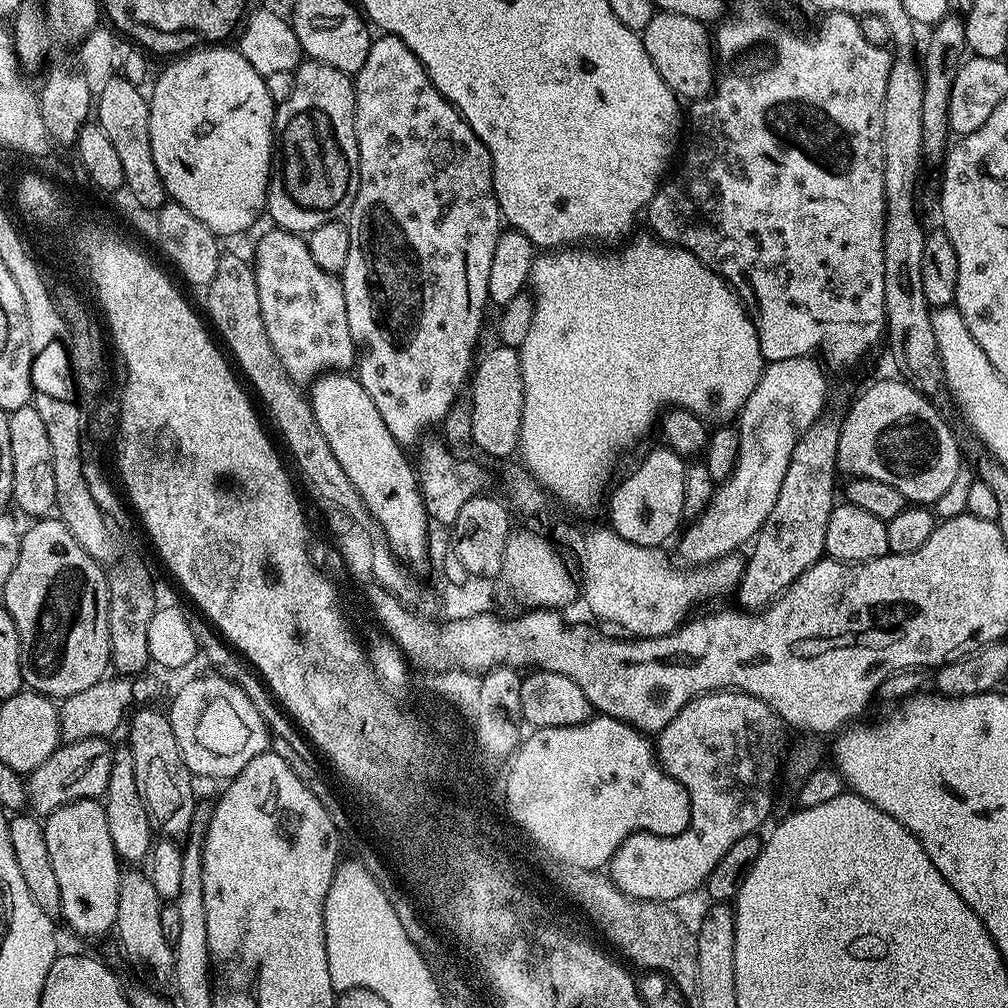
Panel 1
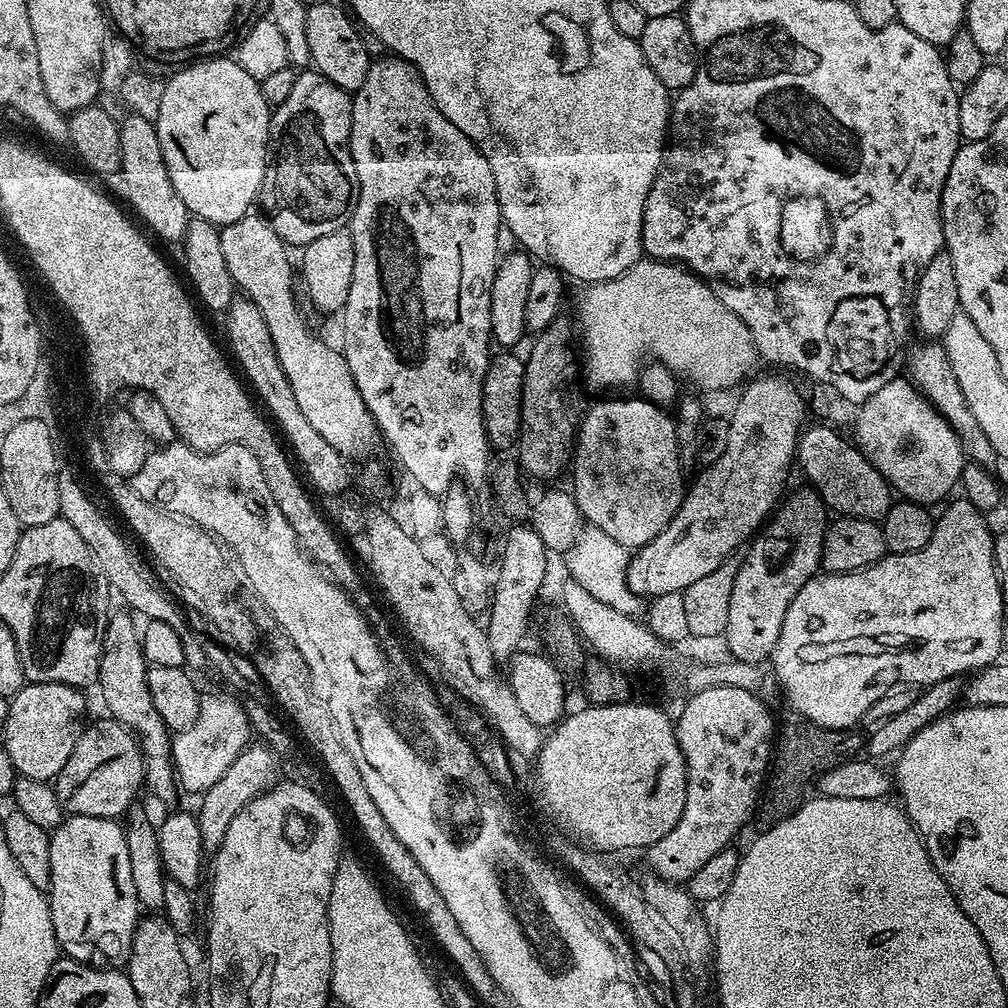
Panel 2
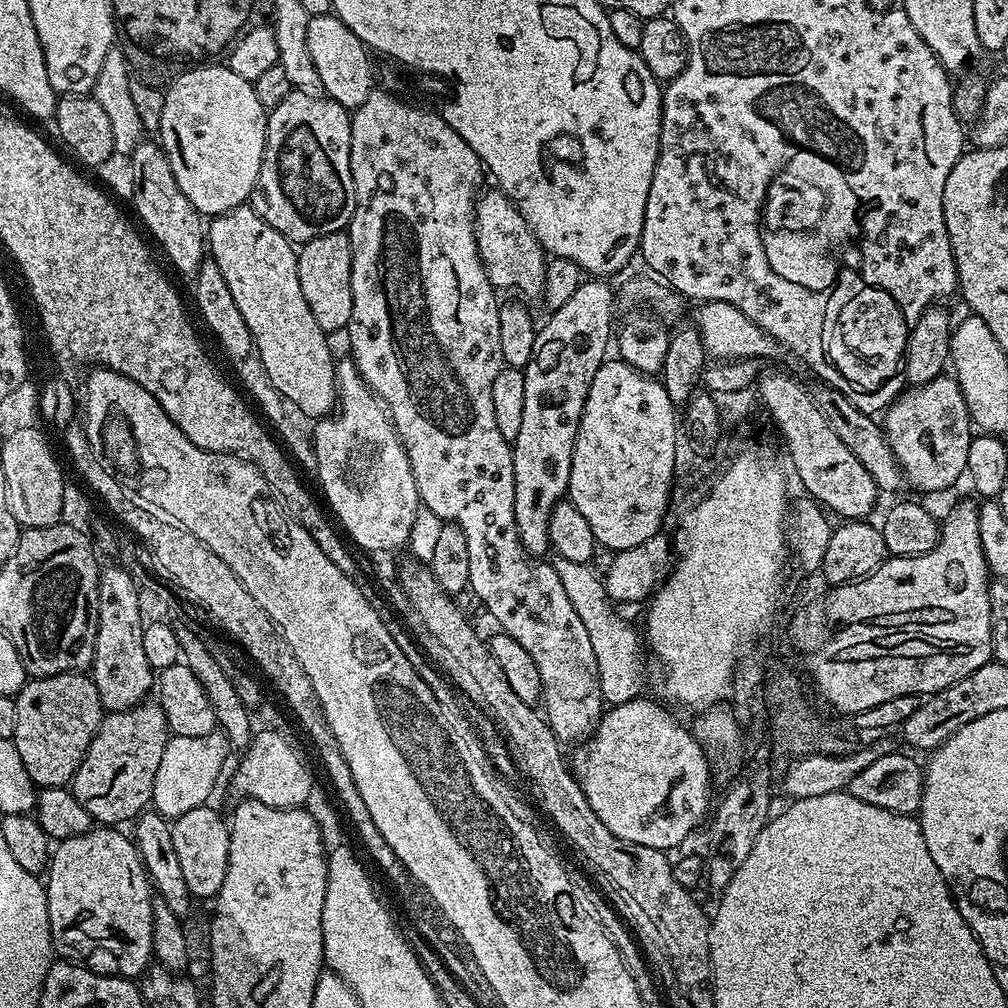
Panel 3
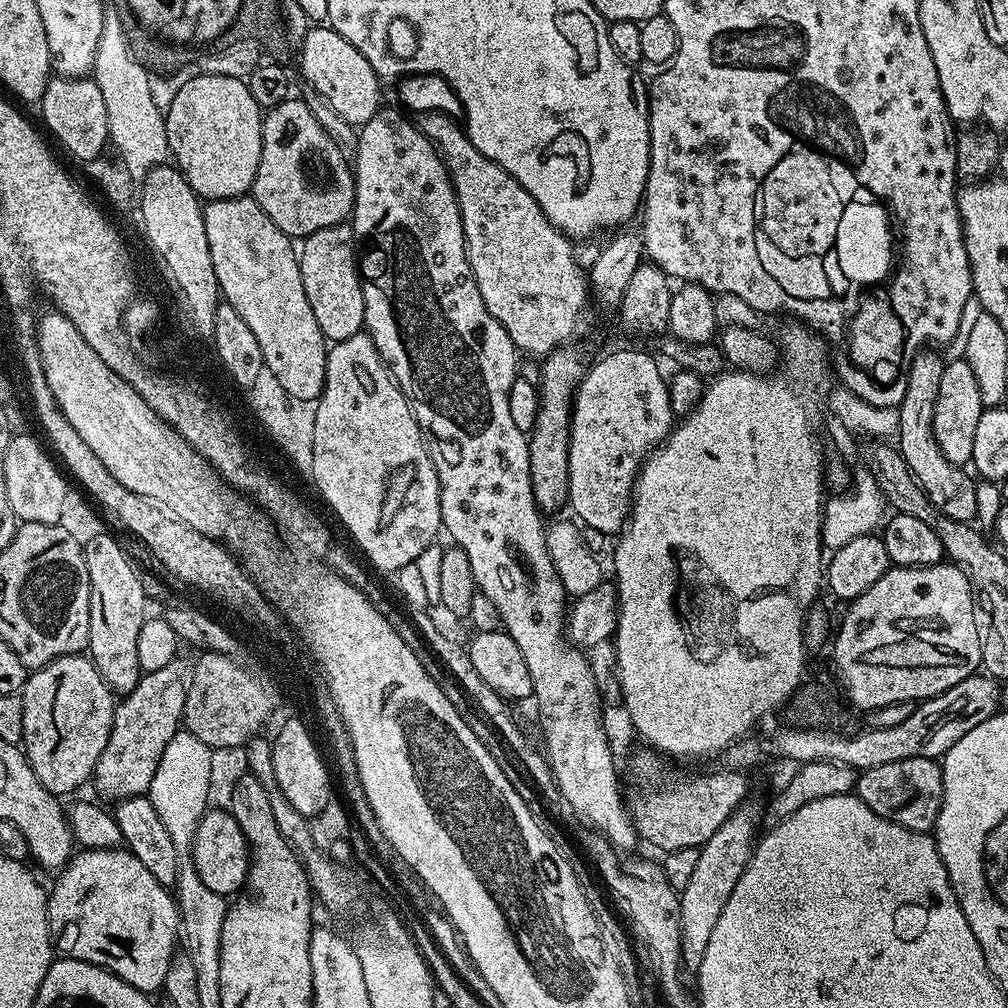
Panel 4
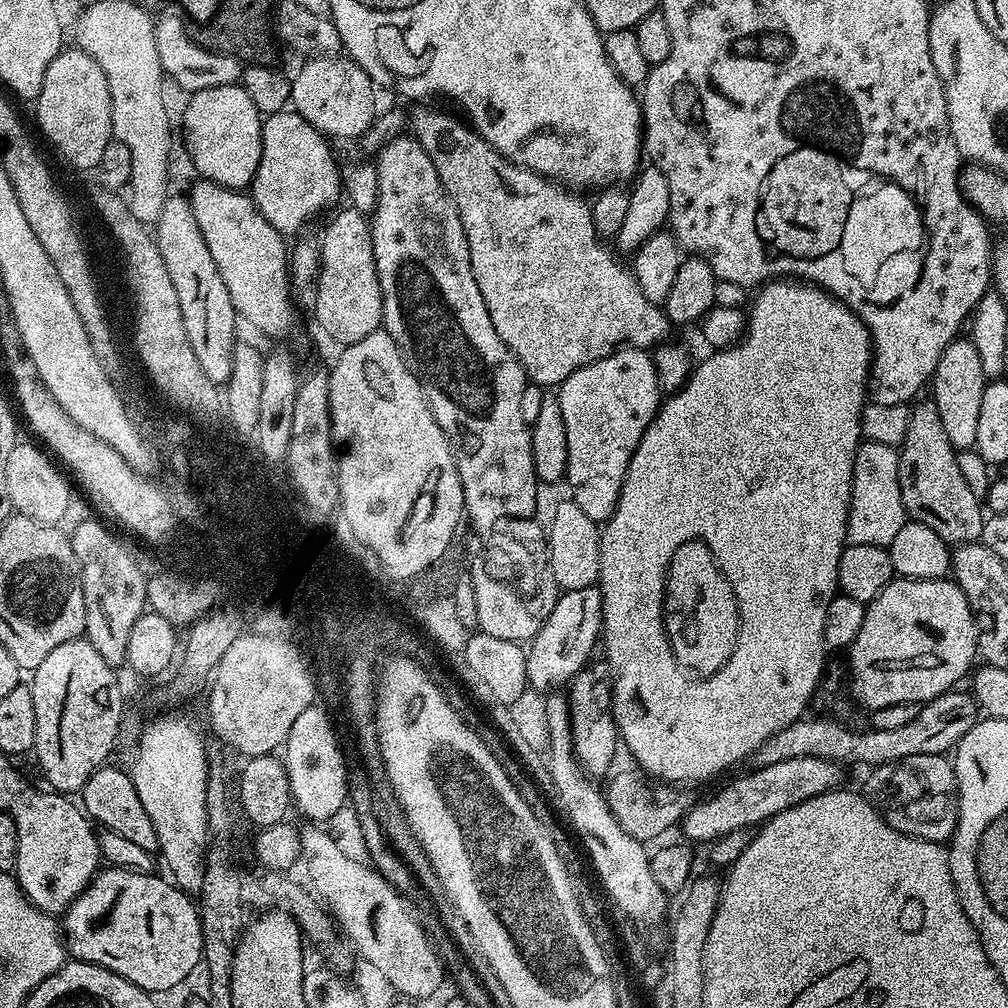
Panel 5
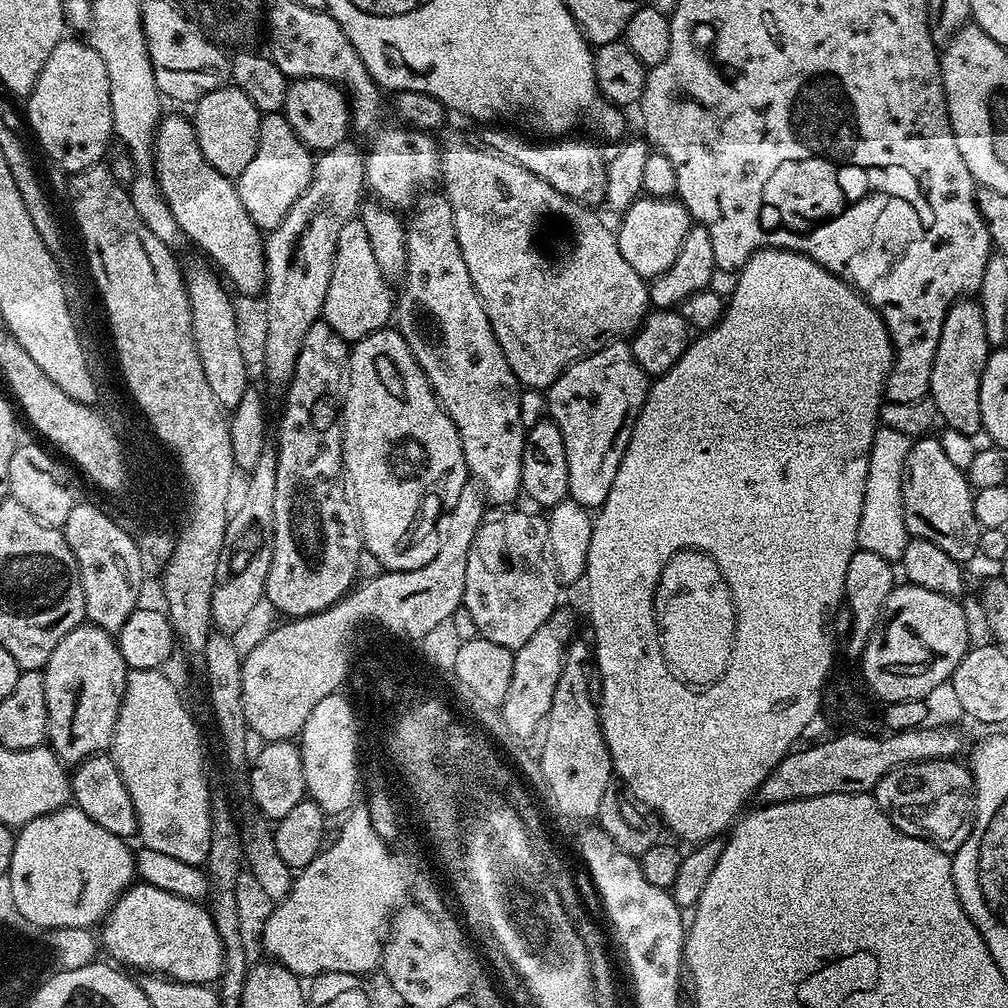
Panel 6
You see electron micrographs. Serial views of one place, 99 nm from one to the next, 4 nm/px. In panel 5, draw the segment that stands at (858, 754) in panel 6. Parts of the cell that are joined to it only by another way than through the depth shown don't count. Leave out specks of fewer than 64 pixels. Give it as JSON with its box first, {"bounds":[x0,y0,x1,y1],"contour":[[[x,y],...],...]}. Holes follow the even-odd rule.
{"bounds":[682,758,845,842],"contour":[[[786,758],[786,762],[774,762],[774,766],[753,767],[752,776],[740,776],[732,780],[717,796],[704,800],[687,809],[682,829],[689,841],[713,842],[740,827],[760,826],[780,812],[798,806],[804,800],[837,791],[844,780],[845,769],[835,760],[824,758]]]}

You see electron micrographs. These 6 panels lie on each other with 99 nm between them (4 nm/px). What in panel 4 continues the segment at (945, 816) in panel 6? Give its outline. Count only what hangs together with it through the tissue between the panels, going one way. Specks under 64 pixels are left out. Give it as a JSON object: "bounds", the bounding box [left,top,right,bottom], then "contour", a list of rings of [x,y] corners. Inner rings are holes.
{"bounds":[855,758,944,833],"contour":[[[906,758],[902,762],[886,762],[886,766],[863,769],[857,775],[855,795],[860,797],[874,814],[886,818],[912,832],[931,833],[942,806],[944,787],[942,770],[936,760]]]}

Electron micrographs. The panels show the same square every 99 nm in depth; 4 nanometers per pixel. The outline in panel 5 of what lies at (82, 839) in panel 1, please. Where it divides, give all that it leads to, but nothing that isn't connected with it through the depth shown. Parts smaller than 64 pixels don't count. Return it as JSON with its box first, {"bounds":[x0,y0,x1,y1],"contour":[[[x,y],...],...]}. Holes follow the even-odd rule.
{"bounds":[62,866,204,994],"contour":[[[104,866],[97,871],[89,882],[82,894],[78,894],[78,898],[66,909],[62,914],[62,932],[66,937],[66,948],[75,959],[84,960],[88,964],[97,964],[106,970],[110,970],[114,974],[118,974],[122,978],[126,978],[134,986],[138,986],[141,990],[149,994],[157,994],[156,992],[168,992],[171,988],[176,988],[195,968],[201,967],[204,959],[204,943],[202,942],[202,926],[200,925],[200,913],[197,905],[194,903],[193,897],[187,892],[183,892],[180,888],[172,883],[171,879],[165,878],[163,875],[156,876],[152,872],[135,872],[129,868],[117,868],[115,866]]]}

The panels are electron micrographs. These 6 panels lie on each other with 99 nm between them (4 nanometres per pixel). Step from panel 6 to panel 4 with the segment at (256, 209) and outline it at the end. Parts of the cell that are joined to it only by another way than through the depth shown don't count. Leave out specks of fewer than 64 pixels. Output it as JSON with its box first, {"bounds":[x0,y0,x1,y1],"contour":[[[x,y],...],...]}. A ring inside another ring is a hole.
{"bounds":[250,98,356,238],"contour":[[[289,98],[276,108],[267,109],[260,133],[262,150],[250,195],[278,230],[303,238],[314,234],[314,230],[345,223],[351,217],[356,181],[350,161],[340,153],[318,118],[310,114],[303,99]]]}

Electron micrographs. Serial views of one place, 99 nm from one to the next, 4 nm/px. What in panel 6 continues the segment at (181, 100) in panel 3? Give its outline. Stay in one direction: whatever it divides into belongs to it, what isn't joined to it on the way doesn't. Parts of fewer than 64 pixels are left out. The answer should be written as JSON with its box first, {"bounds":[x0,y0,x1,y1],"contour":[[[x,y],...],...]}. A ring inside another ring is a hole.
{"bounds":[194,86,261,178],"contour":[[[235,86],[216,88],[207,92],[201,100],[194,105],[194,123],[198,134],[198,146],[202,146],[204,161],[222,175],[235,178],[250,166],[250,158],[256,153],[256,139],[260,133],[261,113],[242,94],[242,90]]]}

